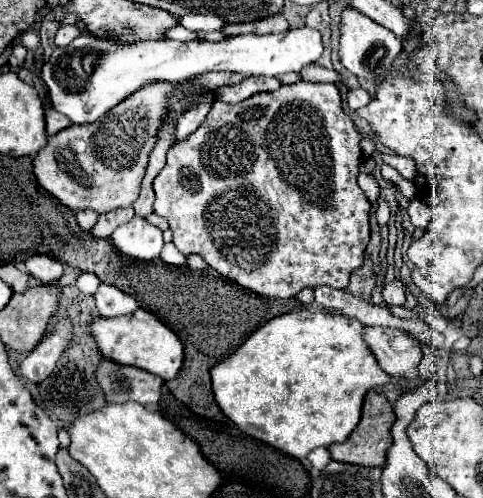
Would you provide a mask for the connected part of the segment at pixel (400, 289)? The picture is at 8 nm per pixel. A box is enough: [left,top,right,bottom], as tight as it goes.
[382,280,406,306]

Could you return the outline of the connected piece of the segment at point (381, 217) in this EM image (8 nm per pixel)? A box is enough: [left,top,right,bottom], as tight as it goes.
[376,198,391,225]

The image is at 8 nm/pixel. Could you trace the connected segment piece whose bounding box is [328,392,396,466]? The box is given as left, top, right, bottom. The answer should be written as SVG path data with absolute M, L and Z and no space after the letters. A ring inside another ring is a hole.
M368 392L364 398L364 408L362 408L362 418L360 424L354 428L354 432L348 436L346 442L342 444L332 444L330 456L332 460L338 462L350 462L350 464L362 464L362 466L382 466L386 462L386 450L392 444L392 436L390 436L390 428L394 424L394 412L392 406L388 404L386 396L376 394L376 392Z

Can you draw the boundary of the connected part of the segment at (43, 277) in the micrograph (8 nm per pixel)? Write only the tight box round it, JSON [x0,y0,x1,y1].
[24,256,62,282]

